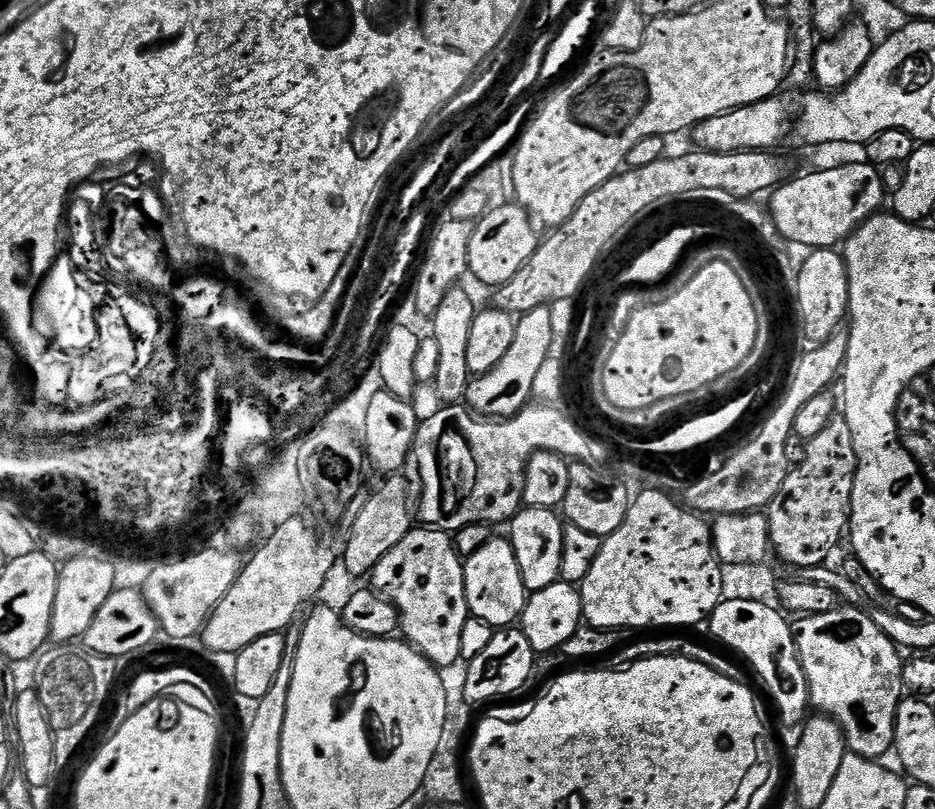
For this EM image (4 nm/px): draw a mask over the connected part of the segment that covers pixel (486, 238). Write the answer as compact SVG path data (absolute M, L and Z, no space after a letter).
M515 202L504 204L501 208L493 207L483 217L475 221L476 229L469 244L468 272L484 284L499 286L510 282L522 266L534 254L538 243L537 225L528 211Z

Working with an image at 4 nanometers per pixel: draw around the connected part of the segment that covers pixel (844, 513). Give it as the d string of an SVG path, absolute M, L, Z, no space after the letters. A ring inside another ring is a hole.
M843 418L832 420L822 434L807 441L805 448L804 461L789 471L782 490L774 494L766 509L775 555L793 564L796 570L823 565L841 547L840 539L845 539L852 515L858 466L852 431Z

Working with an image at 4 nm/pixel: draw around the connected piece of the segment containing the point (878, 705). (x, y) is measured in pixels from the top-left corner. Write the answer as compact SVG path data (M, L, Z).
M837 606L828 613L805 615L795 629L796 649L806 670L808 699L813 709L832 717L844 732L848 751L879 761L887 752L893 751L896 742L896 715L901 700L905 699L906 687L903 682L905 661L900 658L901 649L897 641L887 636L860 606Z

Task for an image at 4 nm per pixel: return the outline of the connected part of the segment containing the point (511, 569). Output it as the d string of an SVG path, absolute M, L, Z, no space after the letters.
M489 538L486 546L464 560L464 585L469 613L482 618L482 622L489 624L493 630L515 625L523 614L530 595L522 582L518 558L512 549L512 541L508 538Z

